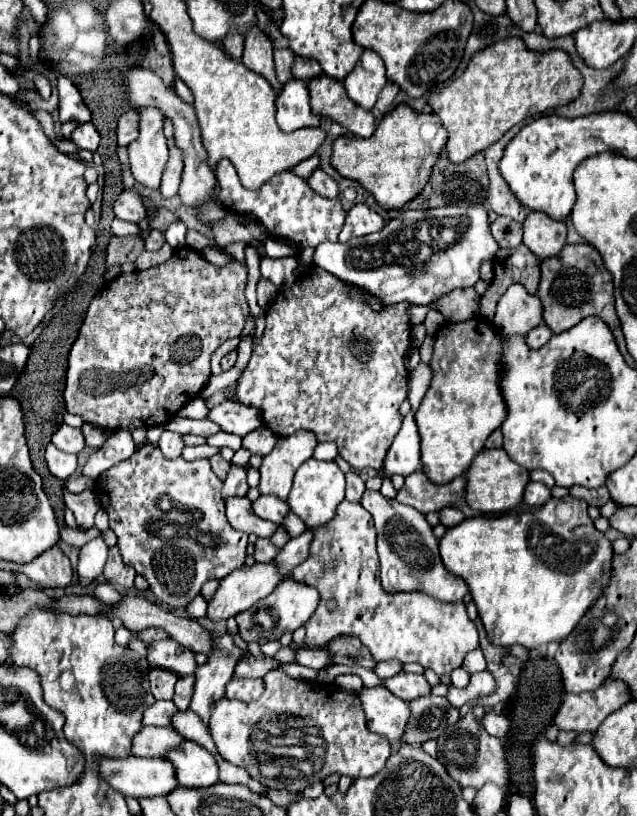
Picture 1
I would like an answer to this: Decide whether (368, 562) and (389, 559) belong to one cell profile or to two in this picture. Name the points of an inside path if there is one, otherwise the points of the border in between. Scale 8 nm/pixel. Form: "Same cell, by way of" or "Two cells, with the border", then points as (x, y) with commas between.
Two cells, with the border (364, 508), (372, 515), (373, 523), (377, 530), (377, 553), (379, 556), (381, 585), (384, 587), (384, 590), (387, 593), (416, 591), (430, 596)

